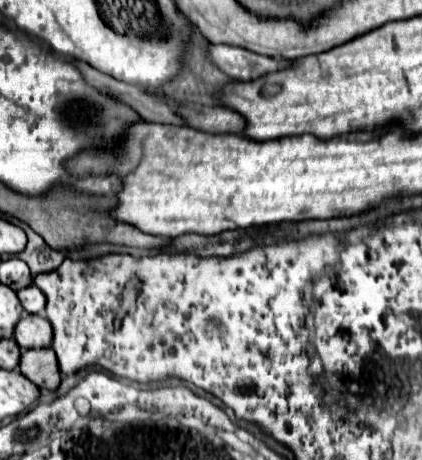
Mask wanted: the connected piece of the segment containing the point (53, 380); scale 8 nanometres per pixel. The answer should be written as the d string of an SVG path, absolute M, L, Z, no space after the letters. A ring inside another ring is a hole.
M51 348L23 350L19 360L19 370L37 388L55 390L59 386L59 366L55 360L55 352Z

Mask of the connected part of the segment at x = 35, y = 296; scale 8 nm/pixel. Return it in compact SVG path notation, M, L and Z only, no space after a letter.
M27 286L23 290L17 292L23 308L29 312L29 314L43 314L43 308L45 308L45 296L43 292L37 288L37 286Z

